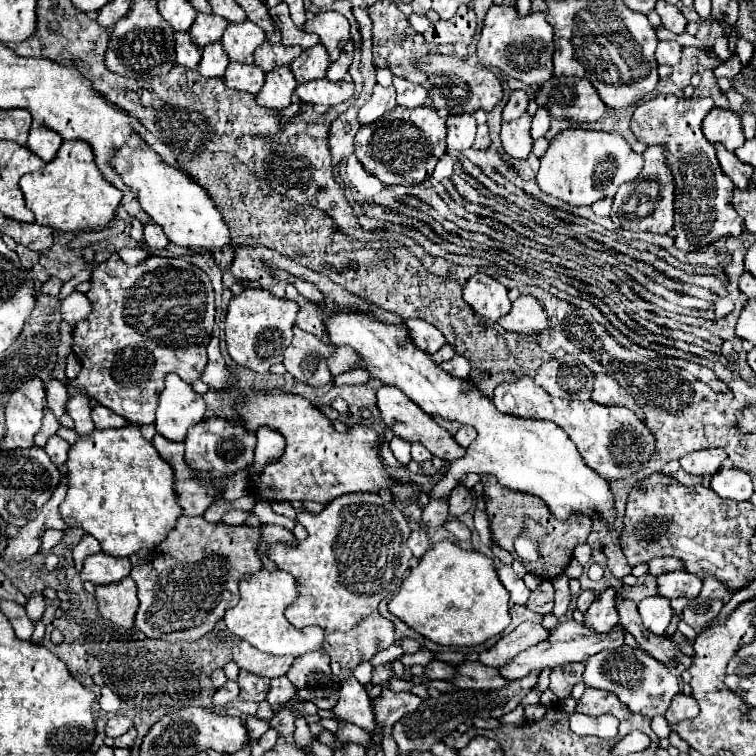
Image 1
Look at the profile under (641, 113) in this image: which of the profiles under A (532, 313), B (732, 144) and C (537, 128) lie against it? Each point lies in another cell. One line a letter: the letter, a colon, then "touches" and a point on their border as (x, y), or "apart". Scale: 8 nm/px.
A: apart
B: touches (702, 129)
C: apart

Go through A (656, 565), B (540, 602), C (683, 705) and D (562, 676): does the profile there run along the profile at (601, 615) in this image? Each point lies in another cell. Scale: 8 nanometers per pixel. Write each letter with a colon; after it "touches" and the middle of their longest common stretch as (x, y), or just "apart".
A: apart
B: apart
C: apart
D: apart

